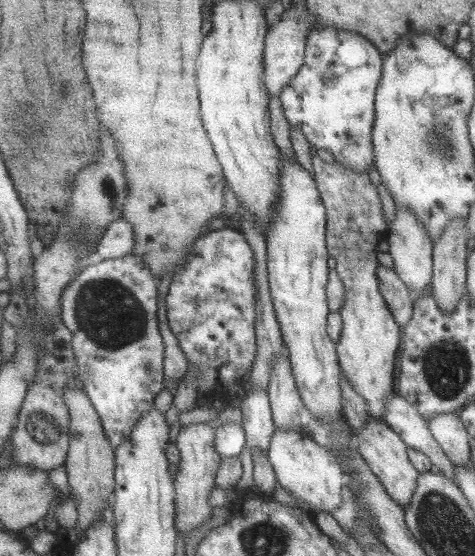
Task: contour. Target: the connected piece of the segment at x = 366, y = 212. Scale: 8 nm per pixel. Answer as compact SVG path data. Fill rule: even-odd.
M318 156L312 158L313 169L316 175L316 186L326 209L326 244L328 254L336 259L338 276L344 283L345 305L340 309L343 329L339 341L336 342L338 362L346 380L353 389L360 393L365 400L368 415L372 419L384 419L386 399L395 391L395 355L402 342L402 328L395 321L391 310L381 295L376 274L378 261L375 249L378 244L387 238L388 227L383 212L377 188L371 184L368 172L355 173L338 164L329 164Z

